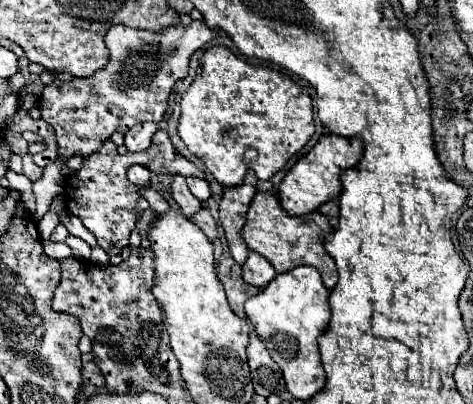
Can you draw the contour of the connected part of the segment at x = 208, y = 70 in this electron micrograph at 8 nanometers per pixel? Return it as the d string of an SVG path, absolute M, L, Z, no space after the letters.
M212 46L202 54L198 74L182 96L180 106L182 114L178 136L184 140L190 152L206 164L206 168L224 188L238 186L248 170L254 170L258 180L270 180L298 150L306 146L314 134L314 112L308 88L280 70L268 66L252 66L240 60L226 46Z

